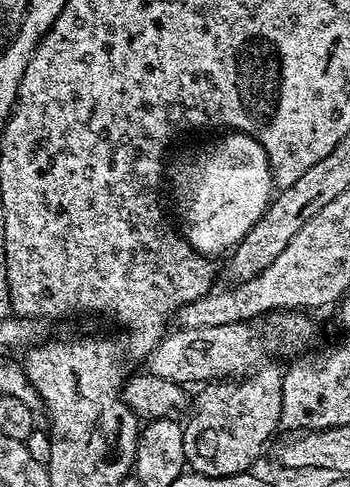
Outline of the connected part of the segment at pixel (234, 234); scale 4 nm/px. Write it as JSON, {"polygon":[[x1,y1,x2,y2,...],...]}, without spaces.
{"polygon":[[234,132,218,136,193,154,183,150,172,155,167,164,167,184,185,226,181,233,197,252,210,258,236,247,266,212,275,188,266,151,257,139]]}

